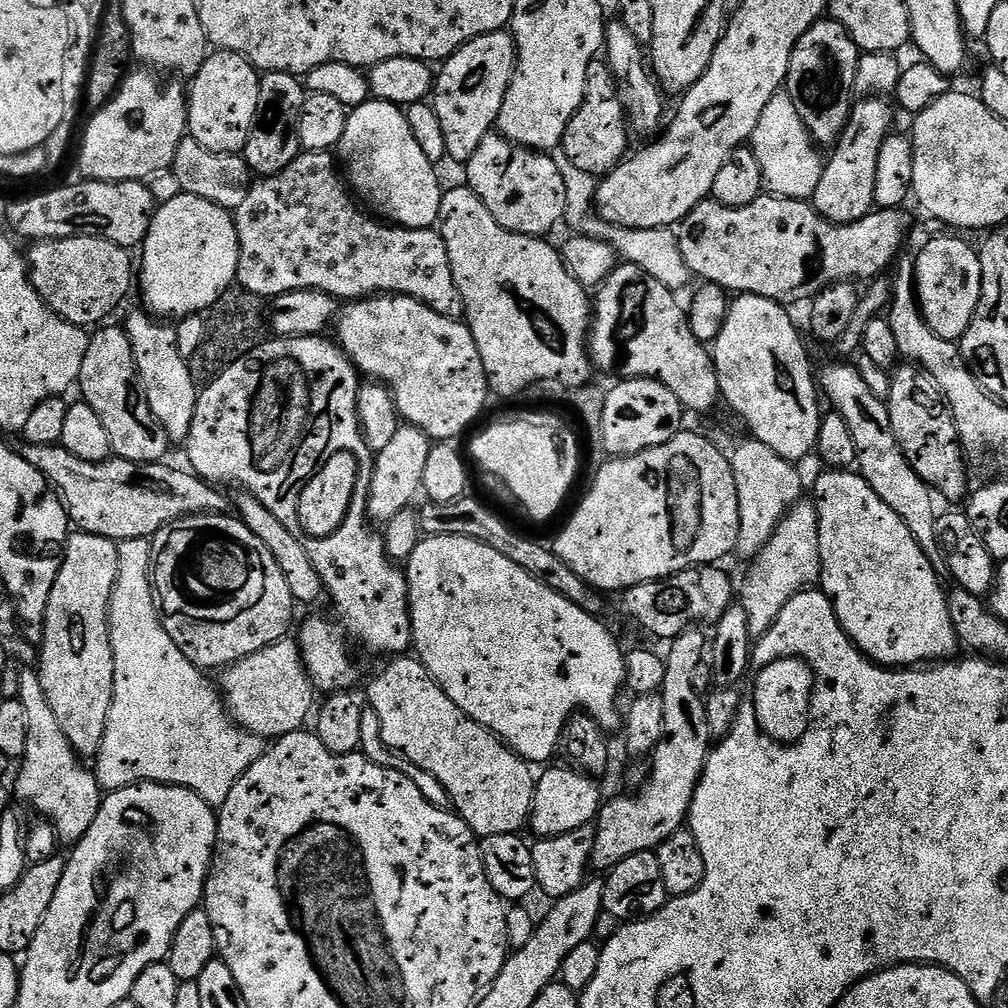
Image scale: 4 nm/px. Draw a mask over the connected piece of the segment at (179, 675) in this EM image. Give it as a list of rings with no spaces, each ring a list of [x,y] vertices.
[[[148,540],[119,541],[118,578],[114,582],[114,590],[108,607],[108,633],[110,634],[110,646],[114,654],[114,690],[112,691],[108,720],[104,724],[100,750],[94,757],[94,771],[101,789],[105,793],[110,793],[131,784],[173,784],[174,786],[182,786],[186,790],[194,790],[194,794],[202,797],[213,810],[220,809],[226,802],[226,798],[230,798],[230,790],[234,790],[234,782],[238,778],[242,778],[242,774],[246,774],[246,770],[250,770],[250,766],[254,766],[254,762],[258,762],[258,758],[262,758],[266,740],[263,736],[255,736],[253,732],[244,731],[229,716],[226,701],[218,691],[217,685],[215,688],[204,677],[207,675],[197,668],[194,662],[190,662],[190,658],[186,658],[186,654],[182,654],[182,650],[178,650],[178,646],[174,646],[174,638],[170,638],[170,634],[166,634],[156,607],[156,598],[152,586],[152,545]]]

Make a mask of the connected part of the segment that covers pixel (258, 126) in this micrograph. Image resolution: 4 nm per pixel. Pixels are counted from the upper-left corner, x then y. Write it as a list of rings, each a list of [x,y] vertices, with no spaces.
[[[266,72],[261,75],[256,121],[242,153],[244,161],[257,177],[273,176],[286,170],[286,166],[290,166],[290,162],[300,155],[298,118],[302,114],[305,95],[306,88],[299,76],[285,72]]]

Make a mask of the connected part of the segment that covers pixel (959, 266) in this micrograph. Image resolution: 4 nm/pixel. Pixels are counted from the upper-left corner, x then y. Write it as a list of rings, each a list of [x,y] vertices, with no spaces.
[[[959,235],[936,236],[920,252],[920,257],[915,257],[914,271],[916,273],[916,299],[920,302],[920,314],[924,321],[938,334],[947,340],[959,341],[966,334],[970,322],[976,313],[982,290],[982,266],[980,253],[975,247],[971,248],[964,240],[959,240]]]

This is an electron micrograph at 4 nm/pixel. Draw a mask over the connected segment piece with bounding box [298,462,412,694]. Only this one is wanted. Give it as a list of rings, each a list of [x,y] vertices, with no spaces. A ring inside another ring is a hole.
[[[361,463],[356,493],[353,494],[345,520],[336,532],[320,539],[303,537],[306,554],[310,554],[310,562],[314,562],[314,570],[318,570],[327,599],[332,599],[332,608],[341,624],[312,616],[300,628],[300,658],[317,693],[331,694],[355,689],[356,664],[348,653],[348,640],[344,632],[362,647],[381,652],[384,658],[395,658],[412,648],[408,577],[405,569],[388,556],[383,535],[371,528],[373,525],[368,515],[371,481],[372,464]]]

